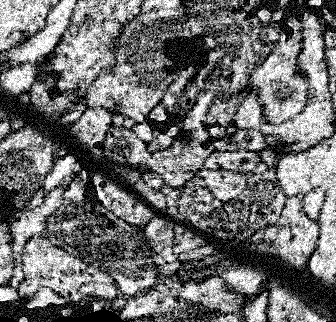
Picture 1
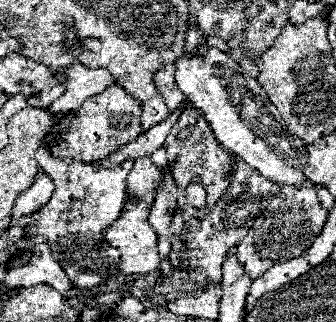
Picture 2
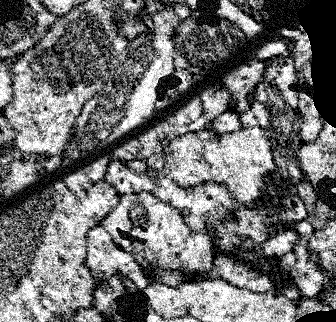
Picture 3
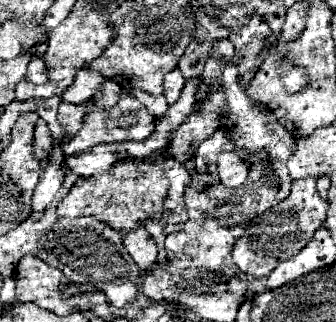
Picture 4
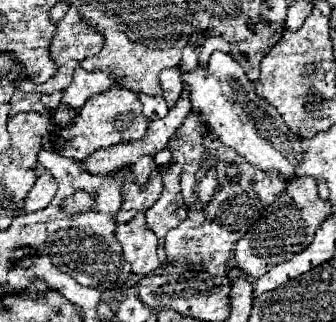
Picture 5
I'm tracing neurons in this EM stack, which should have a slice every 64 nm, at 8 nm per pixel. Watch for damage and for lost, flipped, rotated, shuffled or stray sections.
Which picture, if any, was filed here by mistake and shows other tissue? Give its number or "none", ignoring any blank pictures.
none

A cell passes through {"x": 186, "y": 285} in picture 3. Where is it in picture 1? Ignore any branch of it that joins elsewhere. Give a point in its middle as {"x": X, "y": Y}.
{"x": 17, "y": 171}

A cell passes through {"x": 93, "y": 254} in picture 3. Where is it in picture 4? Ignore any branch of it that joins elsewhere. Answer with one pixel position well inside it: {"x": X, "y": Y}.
{"x": 87, "y": 83}

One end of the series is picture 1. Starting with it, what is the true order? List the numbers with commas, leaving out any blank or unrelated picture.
1, 4, 5, 2, 3

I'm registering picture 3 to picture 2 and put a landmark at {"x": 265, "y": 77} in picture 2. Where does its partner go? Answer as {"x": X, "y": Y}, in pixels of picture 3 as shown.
{"x": 75, "y": 111}

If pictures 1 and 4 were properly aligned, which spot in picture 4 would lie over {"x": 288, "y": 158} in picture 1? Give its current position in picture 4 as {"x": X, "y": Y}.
{"x": 296, "y": 140}

